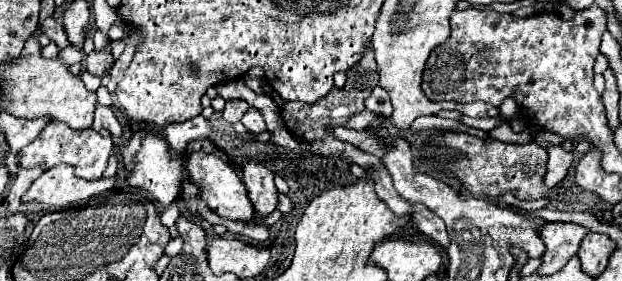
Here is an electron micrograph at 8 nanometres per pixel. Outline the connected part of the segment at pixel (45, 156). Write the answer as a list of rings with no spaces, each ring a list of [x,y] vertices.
[[[49,124],[27,148],[23,148],[21,160],[19,164],[23,168],[33,168],[37,164],[45,164],[45,168],[51,168],[55,164],[73,164],[75,166],[75,174],[85,178],[85,180],[97,180],[103,176],[105,168],[107,168],[107,160],[109,154],[113,150],[113,140],[111,134],[107,130],[95,132],[95,130],[71,130],[65,128],[65,124]]]

